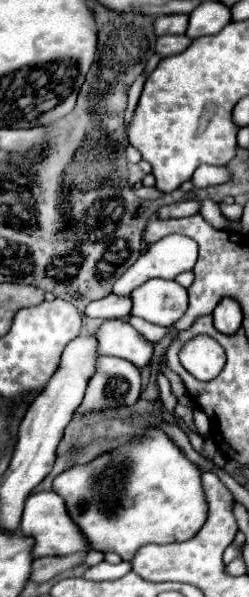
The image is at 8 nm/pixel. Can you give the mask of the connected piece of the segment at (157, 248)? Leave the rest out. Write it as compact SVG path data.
M171 234L153 244L139 260L117 280L113 294L129 296L129 292L151 278L175 280L181 272L193 270L197 262L197 242L181 234Z

